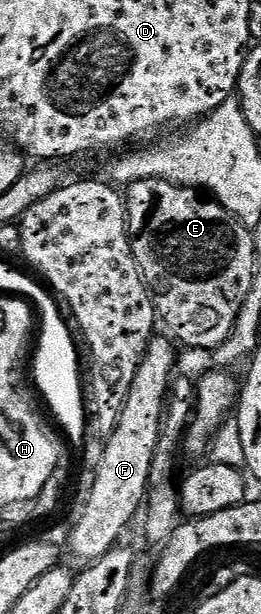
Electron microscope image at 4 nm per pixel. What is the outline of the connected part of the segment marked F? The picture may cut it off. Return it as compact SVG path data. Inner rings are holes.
M152 337L147 345L119 422L103 447L101 468L97 468L97 484L93 484L85 516L78 518L71 530L71 550L77 557L84 558L87 564L115 549L122 539L119 537L123 529L134 520L138 510L140 513L147 497L153 456L163 431L163 415L167 412L167 396L171 393L171 384L177 374L176 343L170 337L159 337Z

